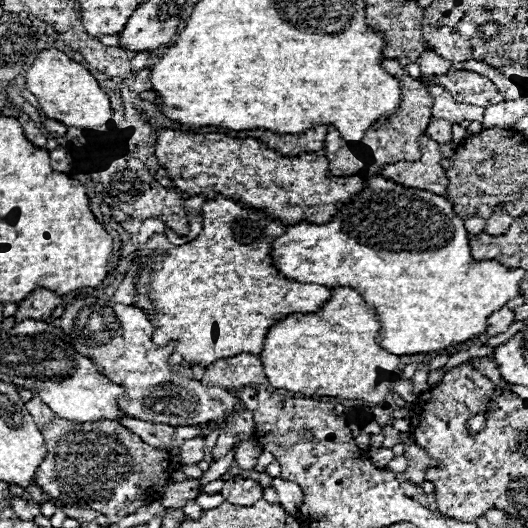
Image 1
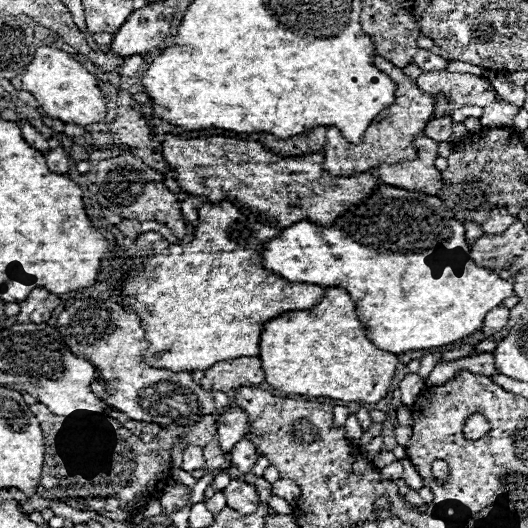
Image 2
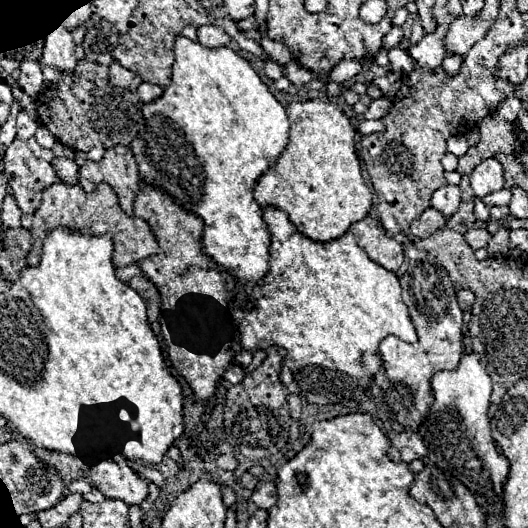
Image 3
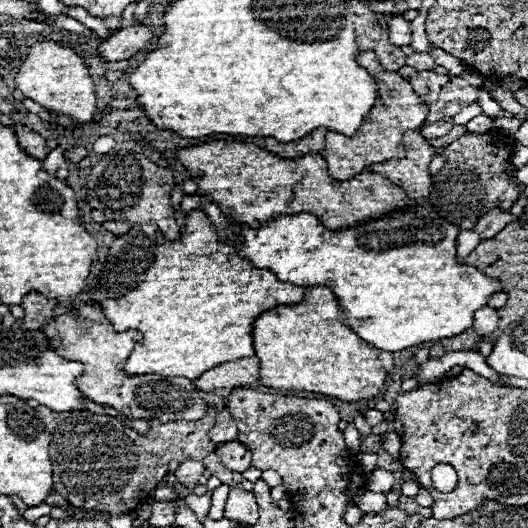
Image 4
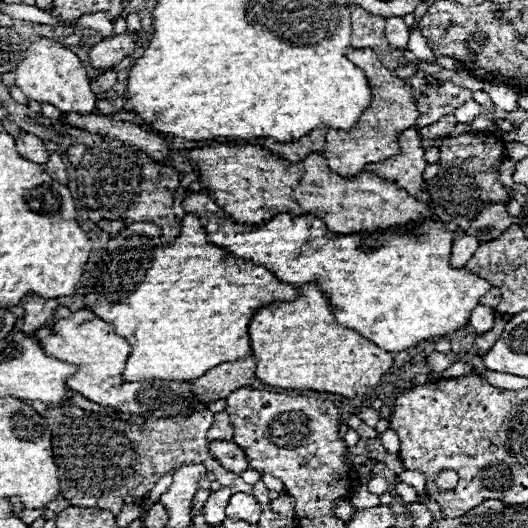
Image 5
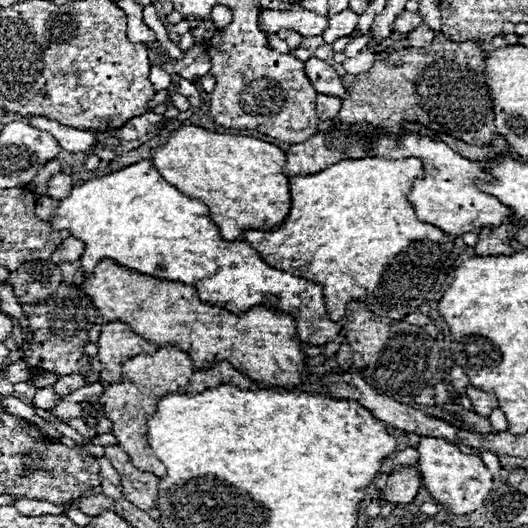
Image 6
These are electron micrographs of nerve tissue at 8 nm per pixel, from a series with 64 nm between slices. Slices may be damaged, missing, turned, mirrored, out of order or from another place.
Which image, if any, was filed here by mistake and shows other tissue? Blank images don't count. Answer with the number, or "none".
none

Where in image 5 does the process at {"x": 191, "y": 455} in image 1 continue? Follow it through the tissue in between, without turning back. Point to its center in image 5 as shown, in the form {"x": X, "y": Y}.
{"x": 178, "y": 497}

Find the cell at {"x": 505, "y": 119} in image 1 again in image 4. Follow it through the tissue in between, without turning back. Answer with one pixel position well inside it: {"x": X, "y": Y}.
{"x": 490, "y": 107}

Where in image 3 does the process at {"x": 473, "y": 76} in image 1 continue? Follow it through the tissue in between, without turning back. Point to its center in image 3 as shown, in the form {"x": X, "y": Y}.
{"x": 27, "y": 175}

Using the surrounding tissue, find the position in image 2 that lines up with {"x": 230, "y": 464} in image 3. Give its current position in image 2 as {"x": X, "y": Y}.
{"x": 101, "y": 144}

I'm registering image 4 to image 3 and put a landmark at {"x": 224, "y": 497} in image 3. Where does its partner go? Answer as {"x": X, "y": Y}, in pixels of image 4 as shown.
{"x": 73, "y": 124}

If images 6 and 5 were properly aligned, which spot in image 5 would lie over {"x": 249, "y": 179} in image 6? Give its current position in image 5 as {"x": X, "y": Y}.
{"x": 288, "y": 347}

